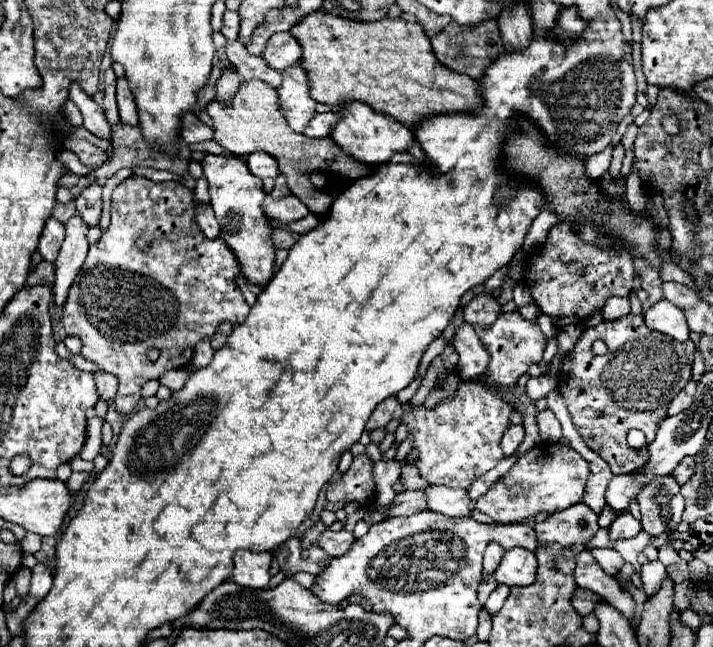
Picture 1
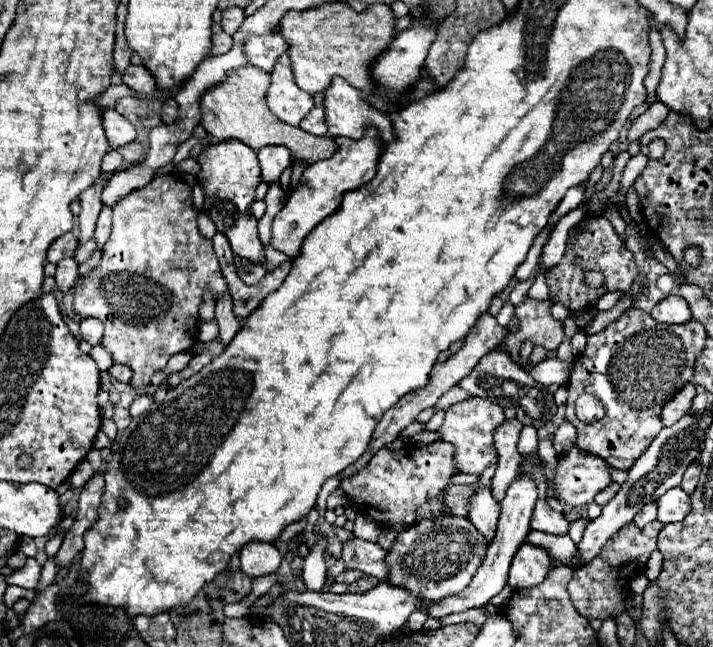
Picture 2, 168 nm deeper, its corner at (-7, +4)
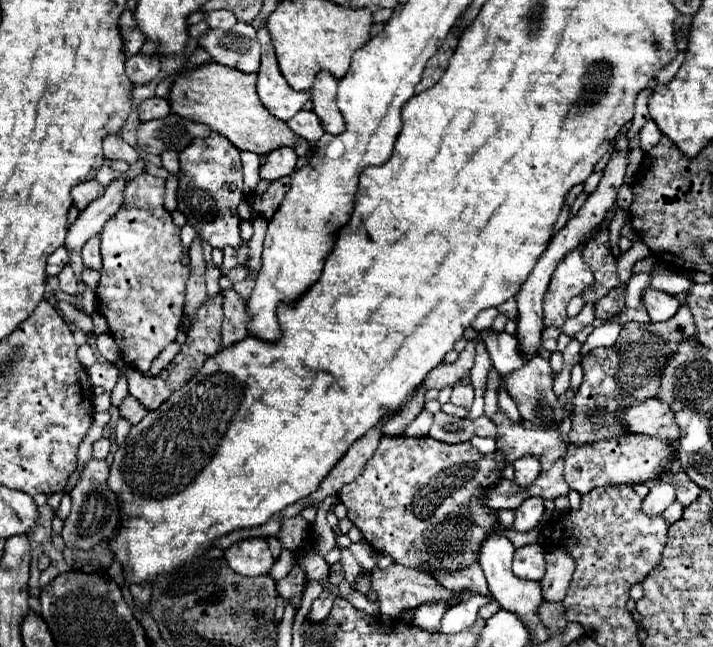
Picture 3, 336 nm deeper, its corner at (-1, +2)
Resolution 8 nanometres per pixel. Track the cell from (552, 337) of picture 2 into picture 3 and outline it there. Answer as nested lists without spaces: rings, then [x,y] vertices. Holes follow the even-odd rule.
[[[580,248],[572,250],[562,264],[558,264],[554,278],[544,294],[544,326],[560,328],[566,322],[568,302],[594,286],[594,274],[584,266]]]

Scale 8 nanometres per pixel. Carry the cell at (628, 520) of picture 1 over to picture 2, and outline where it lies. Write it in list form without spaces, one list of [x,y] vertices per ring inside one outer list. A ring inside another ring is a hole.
[[[656,502],[646,504],[646,506],[644,506],[636,516],[634,516],[634,524],[636,524],[636,526],[640,526],[640,528],[644,528],[646,524],[654,522],[654,520],[656,520],[656,510],[658,510]]]

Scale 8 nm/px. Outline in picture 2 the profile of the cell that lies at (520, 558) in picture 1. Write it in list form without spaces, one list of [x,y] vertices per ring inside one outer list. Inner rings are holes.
[[[524,542],[512,560],[508,584],[514,590],[536,586],[546,578],[548,570],[550,570],[550,558],[546,550]]]

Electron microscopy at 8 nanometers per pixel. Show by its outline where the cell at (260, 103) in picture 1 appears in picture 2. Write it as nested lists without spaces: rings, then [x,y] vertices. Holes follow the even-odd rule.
[[[242,66],[234,72],[230,72],[230,76],[226,80],[222,80],[222,84],[214,84],[214,88],[208,88],[200,98],[200,112],[202,112],[200,122],[202,122],[204,130],[218,140],[236,138],[236,140],[244,142],[246,146],[250,146],[252,150],[260,150],[267,145],[286,146],[286,148],[290,148],[294,162],[310,164],[310,162],[318,162],[322,158],[330,158],[336,150],[336,144],[332,138],[310,136],[302,128],[280,122],[270,112],[270,108],[266,104],[268,84],[270,84],[270,76],[256,66]]]

